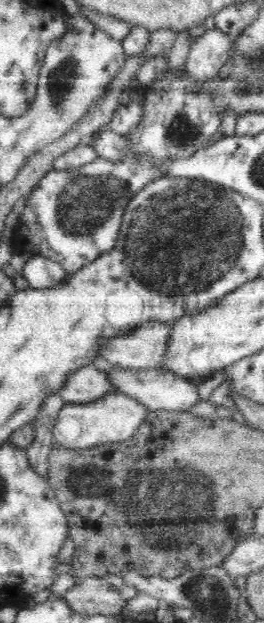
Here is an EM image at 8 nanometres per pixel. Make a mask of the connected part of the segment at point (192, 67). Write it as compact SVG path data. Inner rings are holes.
M217 26L201 29L199 37L191 42L185 71L197 82L214 78L232 55L234 41L231 34L219 30Z

